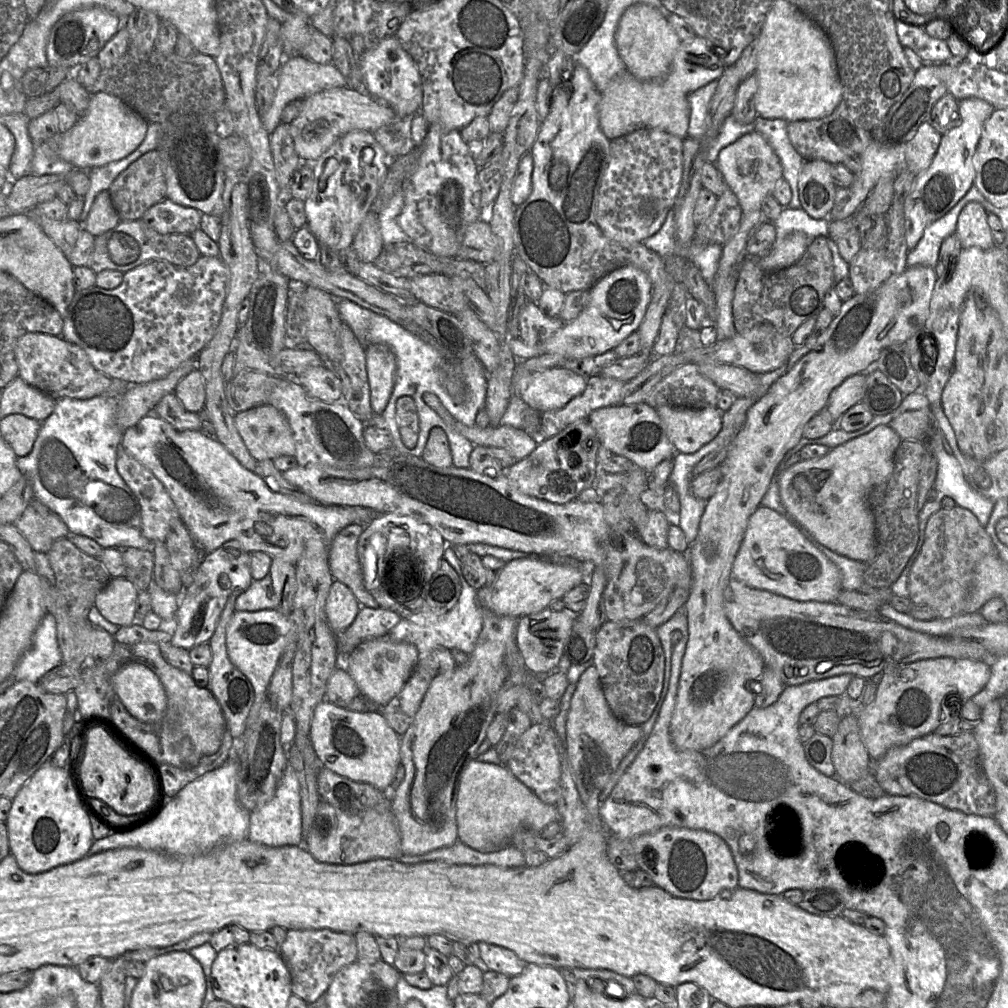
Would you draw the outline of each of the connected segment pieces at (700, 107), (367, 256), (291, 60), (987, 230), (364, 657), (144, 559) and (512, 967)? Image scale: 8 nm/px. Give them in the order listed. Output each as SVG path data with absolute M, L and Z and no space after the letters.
M714 80L688 95L690 118L686 138L704 139L710 123L709 105L717 86L718 80Z
M371 210L359 226L352 247L360 262L374 263L383 249L379 215Z
M303 56L286 57L279 68L278 89L275 92L273 103L261 117L262 124L270 134L281 122L280 118L283 108L291 101L303 100L323 90L345 86L348 86L347 80L333 62L319 64Z
M969 202L960 212L956 234L962 248L990 249L995 245L988 212L979 202Z
M388 636L367 639L349 655L347 672L357 684L360 694L379 706L385 706L404 687L419 662L415 645L395 642Z
M121 546L117 550L126 566L125 578L138 592L148 591L153 585L154 554L150 550Z
M479 942L478 945L484 969L514 977L521 974L526 967L527 963L510 949L486 942Z

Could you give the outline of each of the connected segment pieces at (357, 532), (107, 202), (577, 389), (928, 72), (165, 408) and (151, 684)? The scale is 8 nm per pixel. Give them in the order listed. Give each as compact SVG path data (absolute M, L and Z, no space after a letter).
M350 524L339 531L329 548L328 563L333 578L352 591L361 607L379 608L377 601L364 586L357 554L357 542L365 526Z
M103 191L97 195L88 216L82 222L81 229L96 237L115 228L119 223L120 218L110 194L108 191Z
M564 367L517 376L513 382L513 391L539 413L564 407L585 389L586 379Z
M903 47L904 54L916 71L914 80L902 97L889 109L884 119L871 132L872 142L885 147L895 147L907 143L918 128L930 117L936 102L947 93L945 81L940 77L941 65L944 63L924 64L922 59L909 47Z
M173 392L159 400L152 414L180 430L202 431L202 422L198 413L186 410Z
M127 663L113 676L112 685L127 711L139 721L152 723L165 715L167 698L157 675L140 663Z

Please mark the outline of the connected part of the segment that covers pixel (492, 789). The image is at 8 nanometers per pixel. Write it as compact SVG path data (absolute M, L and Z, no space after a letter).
M472 760L464 770L457 799L457 829L458 839L467 846L483 853L495 852L510 846L511 838L520 828L541 832L546 825L555 821L560 822L557 806L541 801L505 765Z

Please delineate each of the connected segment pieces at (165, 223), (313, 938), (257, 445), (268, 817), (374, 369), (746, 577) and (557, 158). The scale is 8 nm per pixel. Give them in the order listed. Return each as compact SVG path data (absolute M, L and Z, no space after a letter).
M164 199L150 207L141 220L160 234L190 235L201 226L202 212Z
M290 929L279 947L291 975L292 992L311 1004L325 993L335 974L357 960L355 934L330 929Z
M261 405L234 414L235 426L251 455L257 460L295 455L295 443L284 413Z
M289 764L273 798L251 813L248 839L268 847L303 845L300 785L296 772Z
M386 344L366 346L366 371L370 387L371 407L380 415L391 396L396 379L396 357Z
M760 505L748 520L732 565L732 577L751 588L797 601L836 602L842 590L840 572L801 530L775 510Z
M575 64L573 70L573 78L570 87L557 86L553 88L551 108L548 116L540 123L536 140L531 148L533 156L533 173L532 173L532 192L515 211L514 217L514 252L516 252L529 268L539 277L541 282L549 287L560 290L563 293L569 293L578 290L590 290L598 281L611 273L612 271L627 265L632 265L644 271L650 278L653 286L662 278L665 278L665 261L656 252L648 249L643 243L637 244L620 244L614 240L607 238L599 228L596 222L596 209L598 204L599 192L603 177L610 160L610 139L602 132L599 124L599 103L601 100L601 92L590 78L587 69Z

